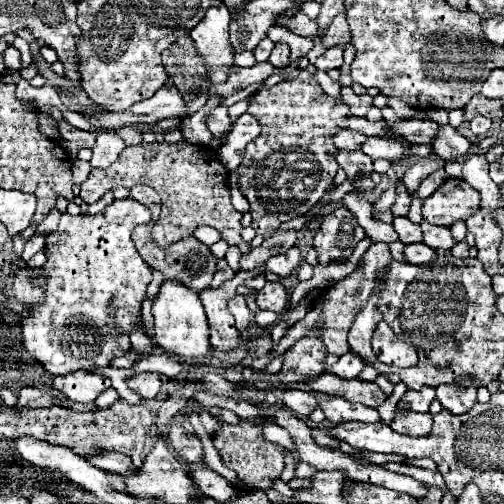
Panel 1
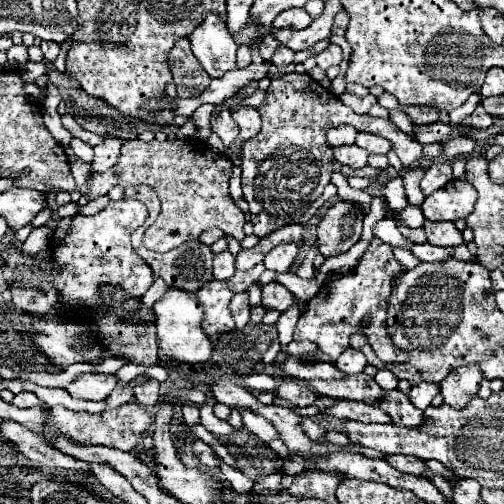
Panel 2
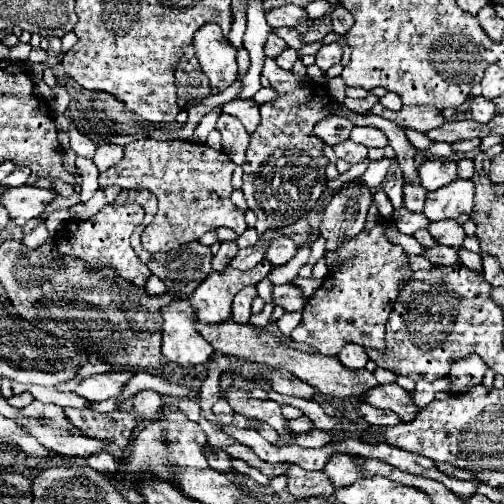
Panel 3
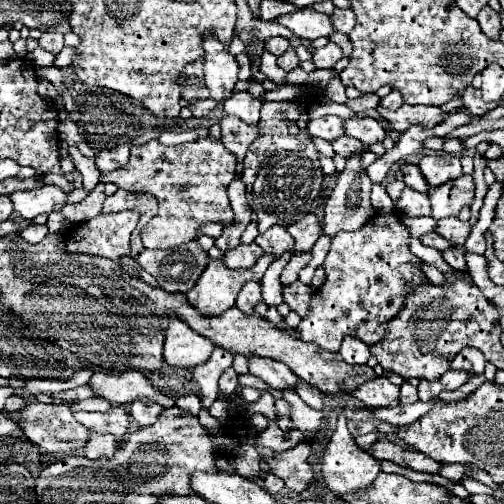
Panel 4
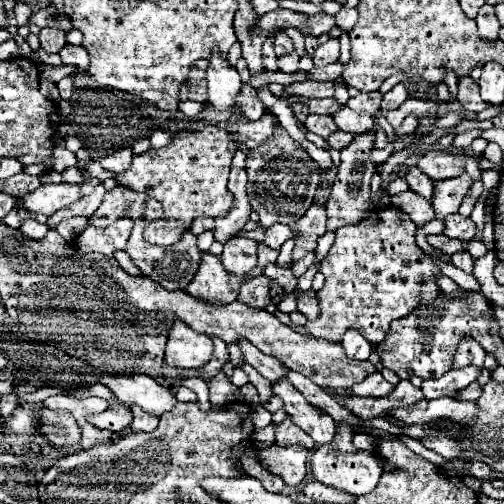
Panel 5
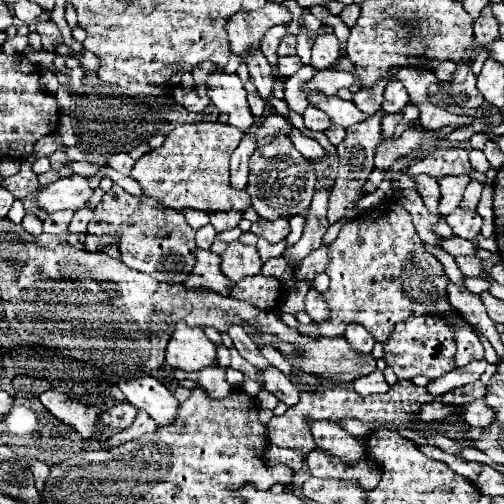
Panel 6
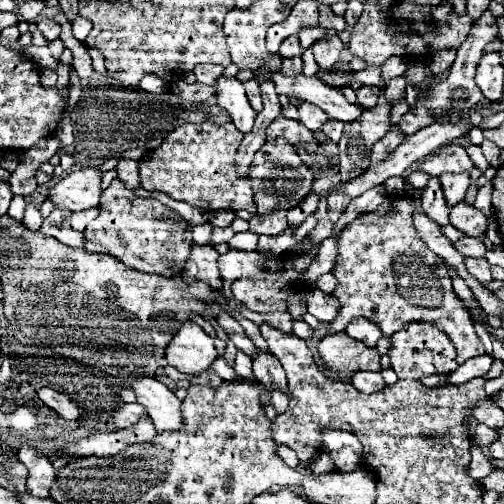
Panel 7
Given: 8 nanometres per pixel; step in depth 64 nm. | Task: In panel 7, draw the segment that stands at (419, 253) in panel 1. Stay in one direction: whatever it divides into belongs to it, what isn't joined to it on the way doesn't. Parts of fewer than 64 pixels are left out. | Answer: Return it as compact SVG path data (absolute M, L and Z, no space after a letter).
M466 258L466 260L464 260L464 266L468 268L468 272L470 272L478 282L486 284L486 282L492 280L492 276L490 276L490 264L488 264L484 258L480 258L480 260L476 260L476 258Z

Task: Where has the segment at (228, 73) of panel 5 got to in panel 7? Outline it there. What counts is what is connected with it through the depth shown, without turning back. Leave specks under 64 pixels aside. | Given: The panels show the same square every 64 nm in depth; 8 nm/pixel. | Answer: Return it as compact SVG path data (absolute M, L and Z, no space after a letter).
M220 76L216 80L214 94L216 94L216 104L230 114L234 126L240 132L250 132L250 128L254 124L254 114L256 112L248 104L248 98L246 98L242 82L238 78Z

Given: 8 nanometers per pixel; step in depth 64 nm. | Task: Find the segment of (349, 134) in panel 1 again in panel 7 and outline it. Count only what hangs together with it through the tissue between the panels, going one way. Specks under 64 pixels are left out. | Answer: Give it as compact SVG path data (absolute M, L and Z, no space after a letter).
M302 102L298 106L298 112L300 112L300 122L308 128L308 130L320 130L324 120L328 120L328 116L324 116L324 112L320 112L320 108L308 104L308 102Z

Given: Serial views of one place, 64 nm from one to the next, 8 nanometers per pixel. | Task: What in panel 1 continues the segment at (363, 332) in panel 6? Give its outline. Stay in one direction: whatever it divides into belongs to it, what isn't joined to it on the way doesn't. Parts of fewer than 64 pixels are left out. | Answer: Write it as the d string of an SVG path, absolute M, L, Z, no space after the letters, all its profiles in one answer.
M346 352L346 354L344 354L344 356L340 356L340 358L338 358L338 362L336 362L336 364L332 364L328 370L330 370L332 374L340 376L340 378L352 380L352 378L356 378L356 376L360 374L360 370L362 370L362 368L364 368L362 358L360 358L360 356L356 356L354 352Z

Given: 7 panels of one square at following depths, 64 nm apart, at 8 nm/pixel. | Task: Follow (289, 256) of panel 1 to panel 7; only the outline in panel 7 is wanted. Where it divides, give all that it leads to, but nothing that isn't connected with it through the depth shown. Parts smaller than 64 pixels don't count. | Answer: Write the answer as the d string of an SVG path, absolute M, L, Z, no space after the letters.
M276 210L272 214L256 214L250 220L250 230L256 234L266 234L266 236L278 236L280 232L284 232L288 228L286 222L286 212L284 210Z

